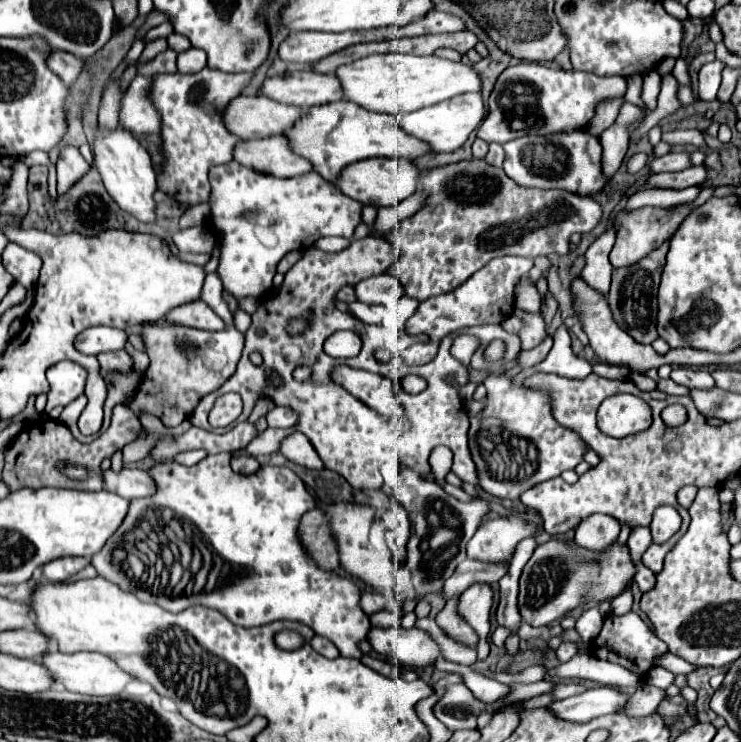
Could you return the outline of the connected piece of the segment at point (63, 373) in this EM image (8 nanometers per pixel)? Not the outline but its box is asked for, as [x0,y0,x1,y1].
[44,360,87,414]

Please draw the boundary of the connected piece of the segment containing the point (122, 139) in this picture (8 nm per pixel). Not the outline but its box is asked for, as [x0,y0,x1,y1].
[95,126,157,224]

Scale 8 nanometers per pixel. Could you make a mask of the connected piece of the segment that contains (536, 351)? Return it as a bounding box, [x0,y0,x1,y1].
[519,336,553,368]

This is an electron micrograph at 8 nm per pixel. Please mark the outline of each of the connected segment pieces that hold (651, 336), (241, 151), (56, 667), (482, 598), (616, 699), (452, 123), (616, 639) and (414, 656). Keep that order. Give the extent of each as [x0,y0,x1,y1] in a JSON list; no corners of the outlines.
[[607,244,667,344],[235,136,315,178],[41,640,179,712],[459,584,493,660],[549,686,631,722],[397,94,487,152],[603,612,667,676],[369,628,441,666]]

